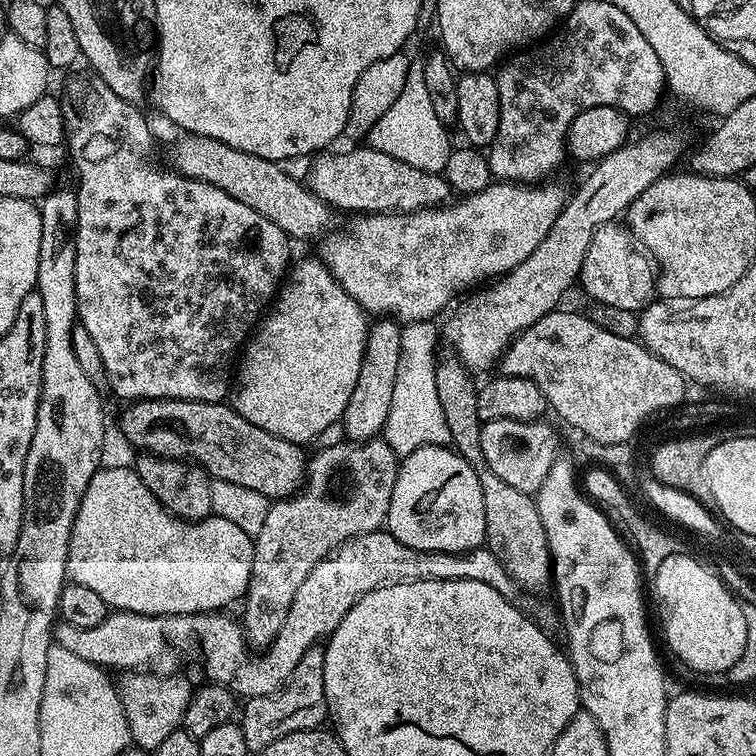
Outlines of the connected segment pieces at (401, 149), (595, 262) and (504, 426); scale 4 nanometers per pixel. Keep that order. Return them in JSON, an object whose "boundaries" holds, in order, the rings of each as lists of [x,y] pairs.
{"boundaries":[[[[423,59],[412,60],[410,70],[407,72],[406,85],[401,94],[386,114],[382,116],[371,128],[366,140],[369,147],[399,161],[407,162],[418,170],[443,173],[446,161],[452,149],[452,142],[448,136],[447,125],[438,118],[431,106],[430,94],[427,93]]],[[[616,220],[606,222],[598,226],[598,230],[594,230],[594,238],[590,238],[590,246],[586,249],[586,258],[582,258],[578,284],[579,287],[584,287],[589,301],[618,306],[619,309],[637,314],[652,303],[658,292],[658,276],[653,261],[645,255],[627,227]]],[[[498,418],[485,420],[481,426],[481,446],[486,466],[502,478],[502,482],[514,486],[514,490],[522,490],[535,494],[546,482],[546,474],[550,474],[550,466],[558,459],[556,447],[560,440],[556,432],[547,424],[547,419],[511,420]]]]}

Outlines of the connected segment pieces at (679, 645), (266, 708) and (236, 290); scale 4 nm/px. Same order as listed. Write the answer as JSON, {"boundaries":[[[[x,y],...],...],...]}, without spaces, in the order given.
{"boundaries":[[[[664,560],[656,568],[656,600],[664,619],[664,636],[672,652],[696,672],[727,673],[746,646],[741,601],[710,567],[696,560]]],[[[323,647],[306,650],[306,654],[302,654],[302,662],[294,666],[294,674],[288,676],[283,688],[275,696],[257,696],[243,701],[238,723],[242,734],[246,734],[249,753],[259,754],[266,750],[266,746],[270,746],[270,742],[278,742],[278,738],[286,738],[295,732],[310,732],[319,729],[323,720],[325,723],[328,703],[324,685],[324,665]]],[[[92,82],[88,84],[76,84],[69,94],[68,100],[63,101],[64,105],[64,130],[66,133],[66,149],[72,155],[72,164],[76,167],[76,172],[80,175],[80,188],[75,189],[78,198],[78,226],[76,227],[76,249],[78,250],[78,258],[74,262],[74,286],[76,287],[76,314],[78,322],[82,326],[86,326],[86,331],[94,338],[95,345],[102,356],[102,365],[105,367],[105,373],[108,375],[108,388],[116,396],[121,396],[124,402],[135,402],[138,400],[197,400],[198,402],[214,402],[219,404],[227,401],[230,396],[230,385],[234,380],[234,361],[237,359],[238,353],[241,351],[242,345],[249,339],[250,333],[257,327],[258,321],[261,319],[262,313],[269,307],[270,301],[275,297],[282,281],[285,279],[286,273],[290,267],[290,259],[288,260],[288,244],[290,245],[290,237],[282,230],[278,230],[278,226],[274,226],[274,222],[270,222],[270,218],[262,218],[262,214],[258,214],[258,210],[250,210],[250,206],[238,202],[238,198],[230,198],[230,194],[226,194],[226,190],[218,190],[218,186],[210,186],[201,180],[191,180],[180,175],[175,170],[169,170],[167,167],[159,168],[152,161],[152,128],[148,125],[148,120],[139,112],[137,105],[130,100],[118,98],[118,94],[114,94],[114,90],[110,90],[110,86]]]]}

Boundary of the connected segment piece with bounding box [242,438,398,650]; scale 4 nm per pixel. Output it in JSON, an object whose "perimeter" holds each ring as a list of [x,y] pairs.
{"perimeter":[[[384,438],[358,440],[355,442],[334,442],[328,448],[320,448],[316,457],[308,460],[308,470],[303,487],[285,500],[277,500],[262,522],[262,530],[254,537],[254,566],[248,591],[242,597],[244,620],[242,627],[249,649],[267,650],[278,638],[282,626],[286,626],[286,614],[298,594],[298,586],[306,582],[310,570],[328,556],[333,555],[340,545],[366,532],[378,532],[385,527],[390,510],[390,494],[394,494],[398,457],[395,447]]]}

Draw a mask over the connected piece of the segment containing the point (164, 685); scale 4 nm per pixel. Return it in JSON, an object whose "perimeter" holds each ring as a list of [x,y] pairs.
{"perimeter":[[[128,672],[118,680],[118,691],[126,722],[130,726],[132,744],[152,754],[183,725],[194,684],[184,676],[151,676],[148,672]]]}

